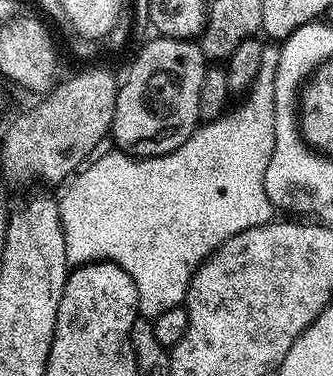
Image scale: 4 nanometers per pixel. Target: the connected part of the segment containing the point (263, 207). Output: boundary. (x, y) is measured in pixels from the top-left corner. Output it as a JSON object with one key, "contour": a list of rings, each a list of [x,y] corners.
{"contour":[[[272,43],[265,44],[260,69],[256,72],[256,77],[253,78],[250,88],[243,94],[245,96],[244,102],[241,105],[233,104],[231,108],[215,117],[212,121],[203,122],[192,132],[190,139],[186,139],[186,143],[182,143],[174,151],[170,151],[161,157],[133,157],[119,151],[111,151],[112,153],[101,152],[95,159],[89,160],[67,182],[66,188],[68,190],[65,191],[64,198],[60,197],[58,201],[69,266],[86,265],[89,261],[99,259],[105,259],[112,261],[115,265],[120,265],[122,271],[126,271],[134,279],[136,290],[140,296],[139,312],[145,318],[151,319],[162,315],[162,311],[170,311],[170,307],[185,304],[188,289],[192,286],[192,276],[195,275],[196,270],[203,265],[205,259],[215,249],[222,247],[222,243],[226,243],[231,237],[238,235],[242,231],[253,229],[259,225],[266,225],[273,220],[274,207],[266,195],[264,176],[266,175],[266,167],[270,163],[270,155],[274,151],[274,75],[276,74],[279,58],[279,48]]]}

